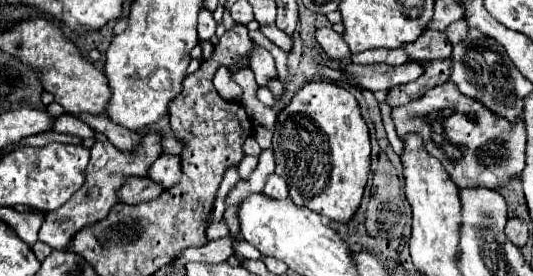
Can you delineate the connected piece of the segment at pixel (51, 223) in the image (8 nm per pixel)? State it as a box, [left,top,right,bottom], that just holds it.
[38,132,162,250]

